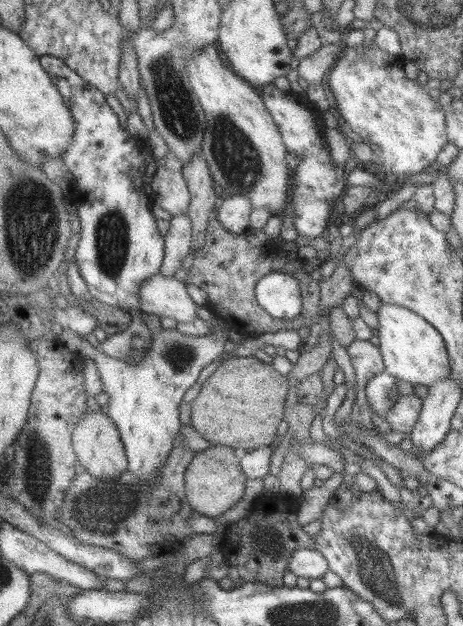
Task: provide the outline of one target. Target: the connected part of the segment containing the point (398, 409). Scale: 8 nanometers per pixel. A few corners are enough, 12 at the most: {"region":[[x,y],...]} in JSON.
{"region":[[400,395],[384,413],[391,430],[408,435],[422,399]]}

